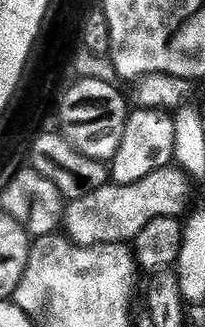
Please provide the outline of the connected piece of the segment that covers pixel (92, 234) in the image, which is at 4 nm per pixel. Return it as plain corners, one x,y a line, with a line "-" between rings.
176,166
161,168
130,184
107,183
84,198
71,200
63,213
63,227
69,239
86,247
94,244
128,244
159,217
179,217
184,208
189,179

